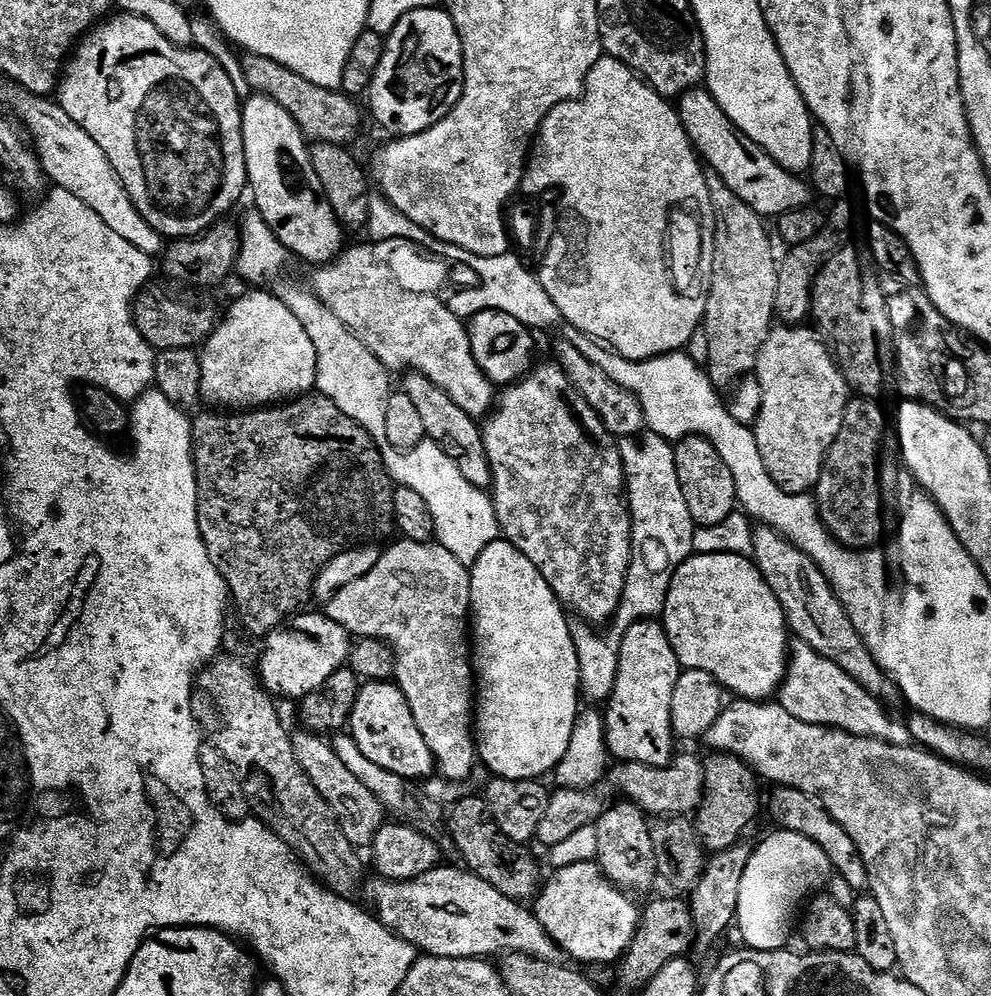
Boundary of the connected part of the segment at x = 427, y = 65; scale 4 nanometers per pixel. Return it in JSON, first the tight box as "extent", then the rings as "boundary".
{"extent":[366,7,464,137],"boundary":[[[443,7],[419,8],[398,26],[394,26],[387,33],[384,41],[382,62],[378,62],[378,70],[372,79],[366,93],[366,100],[372,103],[372,116],[393,137],[413,136],[426,131],[442,118],[450,114],[450,110],[460,101],[460,89],[464,82],[464,51],[462,38],[458,34],[458,26],[454,22],[452,13]]]}

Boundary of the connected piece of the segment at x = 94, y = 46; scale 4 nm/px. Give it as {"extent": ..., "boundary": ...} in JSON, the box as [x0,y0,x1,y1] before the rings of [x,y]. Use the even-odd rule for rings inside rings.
{"extent":[58,15,246,238],"boundary":[[[116,15],[93,27],[77,43],[58,85],[59,106],[102,146],[138,214],[154,231],[165,238],[199,237],[216,221],[225,219],[236,199],[246,192],[242,99],[230,75],[210,54],[168,41],[144,17]]]}

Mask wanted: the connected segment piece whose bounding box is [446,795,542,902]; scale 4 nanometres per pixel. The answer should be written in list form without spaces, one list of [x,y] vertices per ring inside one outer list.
[[[475,795],[454,802],[447,809],[448,836],[454,847],[460,851],[463,867],[478,878],[490,882],[498,894],[517,902],[528,902],[537,895],[542,884],[540,864],[532,857],[531,847],[514,842],[498,830],[498,826],[488,815],[488,806],[478,802]]]

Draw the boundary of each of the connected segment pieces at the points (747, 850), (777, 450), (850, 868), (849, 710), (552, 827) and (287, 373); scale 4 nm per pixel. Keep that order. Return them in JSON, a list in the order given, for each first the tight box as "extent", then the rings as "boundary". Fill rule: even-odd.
[{"extent":[686,842,753,949],"boundary":[[[741,842],[707,857],[704,872],[690,889],[686,900],[688,909],[692,911],[694,944],[697,949],[710,947],[728,927],[733,927],[738,910],[738,886],[742,884],[742,874],[753,851],[751,843]]]},{"extent":[754,326,850,494],"boundary":[[[776,326],[764,339],[760,352],[756,355],[754,378],[760,384],[760,412],[756,415],[754,431],[760,460],[770,477],[783,492],[797,494],[815,489],[824,460],[828,457],[828,447],[834,442],[844,417],[844,407],[850,399],[850,389],[844,375],[830,351],[829,345],[818,338],[808,326]]]},{"extent":[771,786,868,890],"boundary":[[[776,786],[771,789],[772,792],[772,816],[777,820],[779,827],[785,832],[802,834],[802,838],[810,838],[818,847],[824,851],[829,865],[834,872],[846,878],[850,886],[855,890],[864,890],[868,888],[868,875],[866,866],[850,838],[836,822],[830,818],[829,814],[820,804],[811,800],[806,794],[802,794],[797,788],[785,788]]]},{"extent":[778,642,913,746],"boundary":[[[796,642],[791,645],[784,681],[778,689],[778,703],[786,710],[786,714],[798,718],[798,722],[810,722],[823,728],[837,728],[839,732],[848,732],[851,736],[872,736],[875,740],[884,740],[887,744],[909,746],[913,743],[912,732],[903,719],[891,720],[888,717],[889,709],[881,701],[855,684],[834,660],[819,656],[808,644]]]},{"extent":[534,755,704,850],"boundary":[[[680,755],[671,760],[665,768],[620,762],[609,767],[598,790],[557,787],[555,791],[548,797],[546,810],[542,813],[542,820],[538,822],[534,837],[535,843],[545,844],[545,849],[548,850],[558,846],[558,842],[566,842],[566,838],[570,838],[570,834],[575,831],[595,825],[606,807],[604,796],[610,795],[611,792],[616,798],[637,804],[641,812],[652,818],[695,813],[704,796],[704,765],[692,756]]]},{"extent":[200,292,316,410],"boundary":[[[248,292],[229,306],[228,313],[225,316],[223,313],[217,323],[216,331],[202,345],[200,365],[203,399],[212,403],[209,405],[224,410],[256,410],[261,406],[291,401],[316,388],[316,351],[310,334],[302,330],[302,322],[294,318],[291,308],[283,299],[279,295],[271,296],[268,292]]]}]

